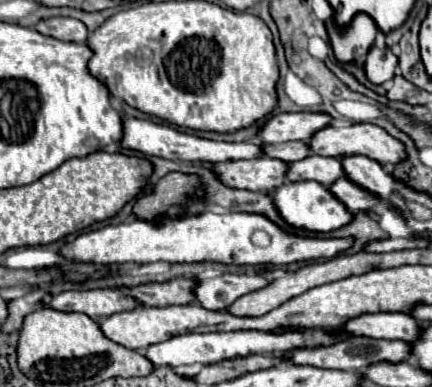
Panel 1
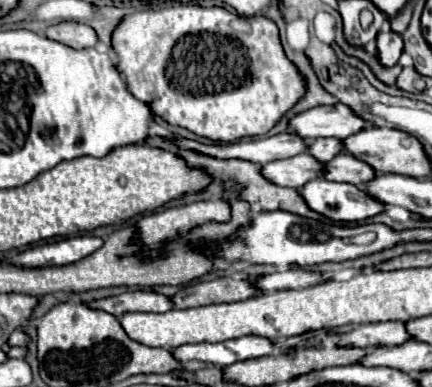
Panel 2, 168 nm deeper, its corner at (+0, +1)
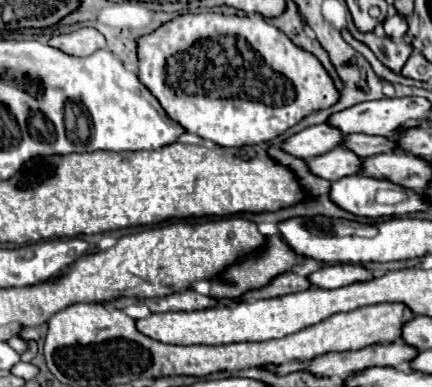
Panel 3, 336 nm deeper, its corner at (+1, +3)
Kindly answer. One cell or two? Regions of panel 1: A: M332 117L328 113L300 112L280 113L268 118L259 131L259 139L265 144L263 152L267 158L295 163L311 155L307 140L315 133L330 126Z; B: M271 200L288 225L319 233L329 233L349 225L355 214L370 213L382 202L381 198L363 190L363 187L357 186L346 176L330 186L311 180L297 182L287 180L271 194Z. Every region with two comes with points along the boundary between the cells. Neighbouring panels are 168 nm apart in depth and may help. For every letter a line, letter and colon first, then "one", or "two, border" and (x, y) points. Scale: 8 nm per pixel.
A: two, border (306, 141), (296, 139), (265, 144)
B: two, border (329, 186), (329, 190), (354, 214)

